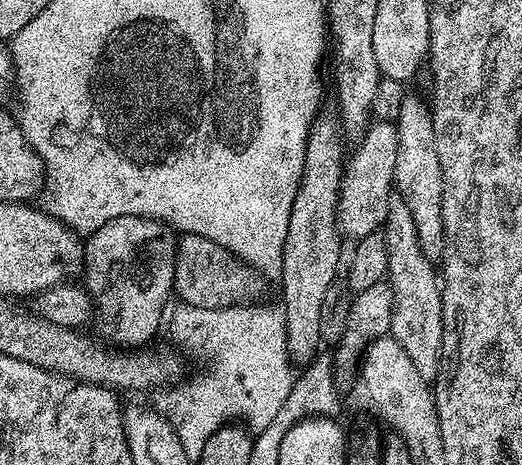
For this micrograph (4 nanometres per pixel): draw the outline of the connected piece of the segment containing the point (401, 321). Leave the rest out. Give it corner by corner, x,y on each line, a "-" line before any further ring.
402,200
392,201
387,213
385,237
389,252
386,281
391,283
395,293
395,311
391,317
389,334
415,359
421,376
431,384
439,377
439,367
443,361
441,278
436,263
427,258
423,251
417,224
413,222
409,208

